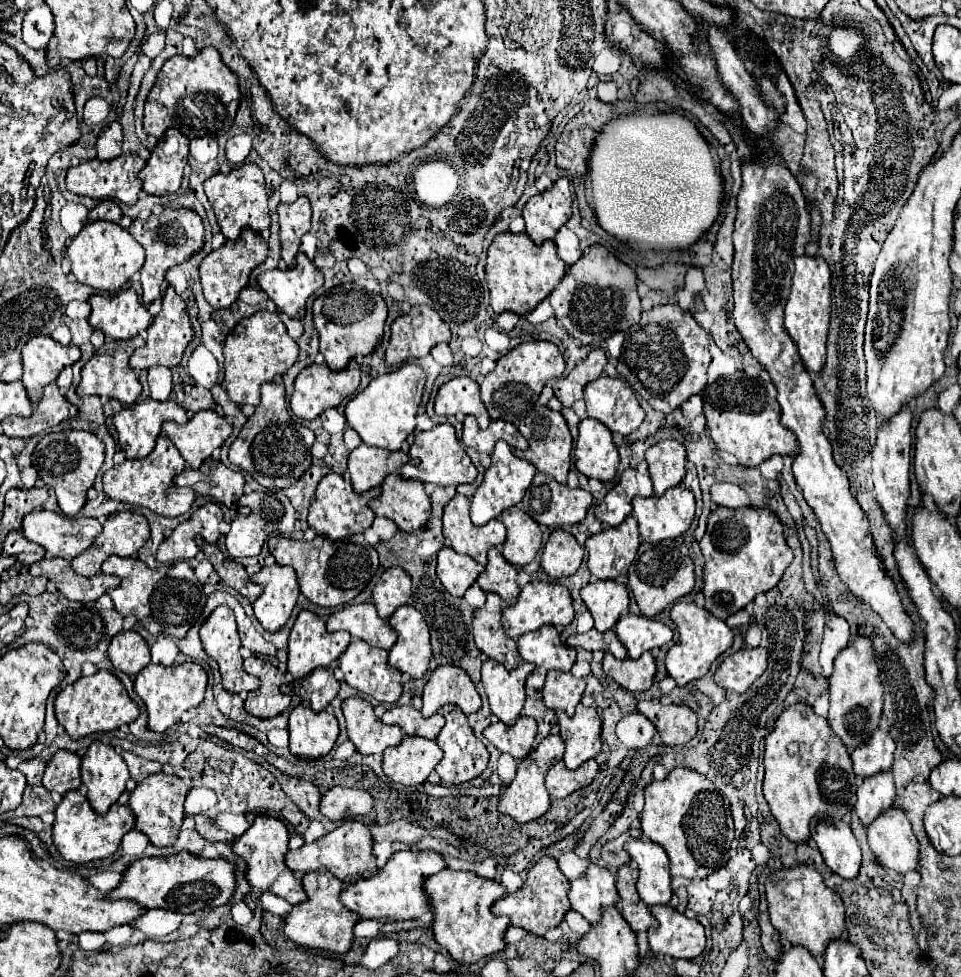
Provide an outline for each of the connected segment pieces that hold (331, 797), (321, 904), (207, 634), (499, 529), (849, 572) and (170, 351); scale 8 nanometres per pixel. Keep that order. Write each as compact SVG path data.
M334 786L330 788L320 802L320 812L332 820L348 820L364 816L372 810L372 796L358 788L346 788L346 786Z
M308 872L304 874L302 884L308 894L308 900L296 904L284 918L282 924L284 936L304 948L326 950L339 955L348 952L352 944L352 926L356 924L358 916L352 914L348 908L344 908L344 904L338 898L344 884L330 872Z
M218 606L208 620L202 624L200 628L200 640L204 644L204 650L210 658L214 658L218 662L220 674L222 674L222 684L228 692L242 692L242 690L256 690L260 686L260 680L250 676L244 666L242 666L242 656L240 656L240 636L238 636L238 628L236 628L236 618L234 612L228 606Z
M454 496L444 508L444 538L450 548L460 554L472 556L478 564L486 566L486 552L492 546L500 546L506 540L506 528L500 520L490 520L484 526L476 526L468 516L470 500L466 496Z
M722 114L722 124L730 132L738 156L742 158L742 188L738 192L738 216L734 224L734 322L742 334L750 352L768 370L782 408L782 424L792 430L798 438L798 456L794 458L792 470L796 484L804 492L804 500L814 510L834 554L836 570L840 580L864 602L868 602L892 628L894 636L902 642L912 640L912 620L900 604L894 582L884 572L876 548L872 544L868 518L850 494L848 476L840 470L832 458L830 440L822 432L826 410L818 398L796 346L788 332L784 332L784 304L792 286L792 264L796 256L804 256L804 248L810 242L810 210L802 196L800 184L788 170L786 160L772 148L772 154L756 154L742 130Z
M168 286L166 294L162 296L162 310L154 318L154 322L148 326L146 344L130 356L130 366L132 368L150 368L150 366L168 366L168 368L172 368L172 366L178 366L186 346L190 344L190 340L192 340L192 326L190 326L190 320L188 320L186 304L174 292L174 288Z

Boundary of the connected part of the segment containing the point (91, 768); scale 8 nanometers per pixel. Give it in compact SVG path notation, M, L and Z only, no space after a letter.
M92 742L86 756L82 758L82 784L86 786L86 796L98 814L108 812L108 808L126 790L126 780L130 778L128 766L122 756L102 742Z

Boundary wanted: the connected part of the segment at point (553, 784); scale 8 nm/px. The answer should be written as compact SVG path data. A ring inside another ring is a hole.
M588 760L576 770L568 770L564 762L556 762L546 776L546 788L552 798L566 798L574 790L588 786L598 772L598 762Z

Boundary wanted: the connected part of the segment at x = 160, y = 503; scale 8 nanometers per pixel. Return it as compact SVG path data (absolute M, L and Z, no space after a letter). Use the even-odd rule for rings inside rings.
M160 436L156 440L156 448L142 460L124 460L120 466L110 468L102 476L104 484L104 494L112 500L134 504L148 508L160 516L166 518L176 518L182 516L190 510L194 502L194 490L190 487L178 487L174 484L174 478L186 468L186 460L180 456L178 448L166 438Z

